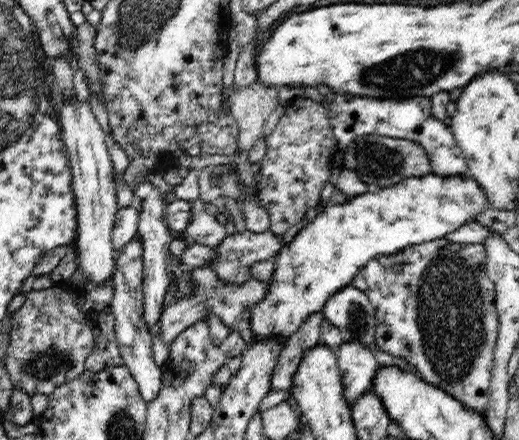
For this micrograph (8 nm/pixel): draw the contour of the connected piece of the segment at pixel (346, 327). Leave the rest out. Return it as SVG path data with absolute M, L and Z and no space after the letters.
M351 285L339 289L322 308L324 319L340 329L342 339L354 339L366 343L366 346L371 347L372 352L377 355L380 366L381 350L373 345L375 343L375 313L375 307L367 294Z

